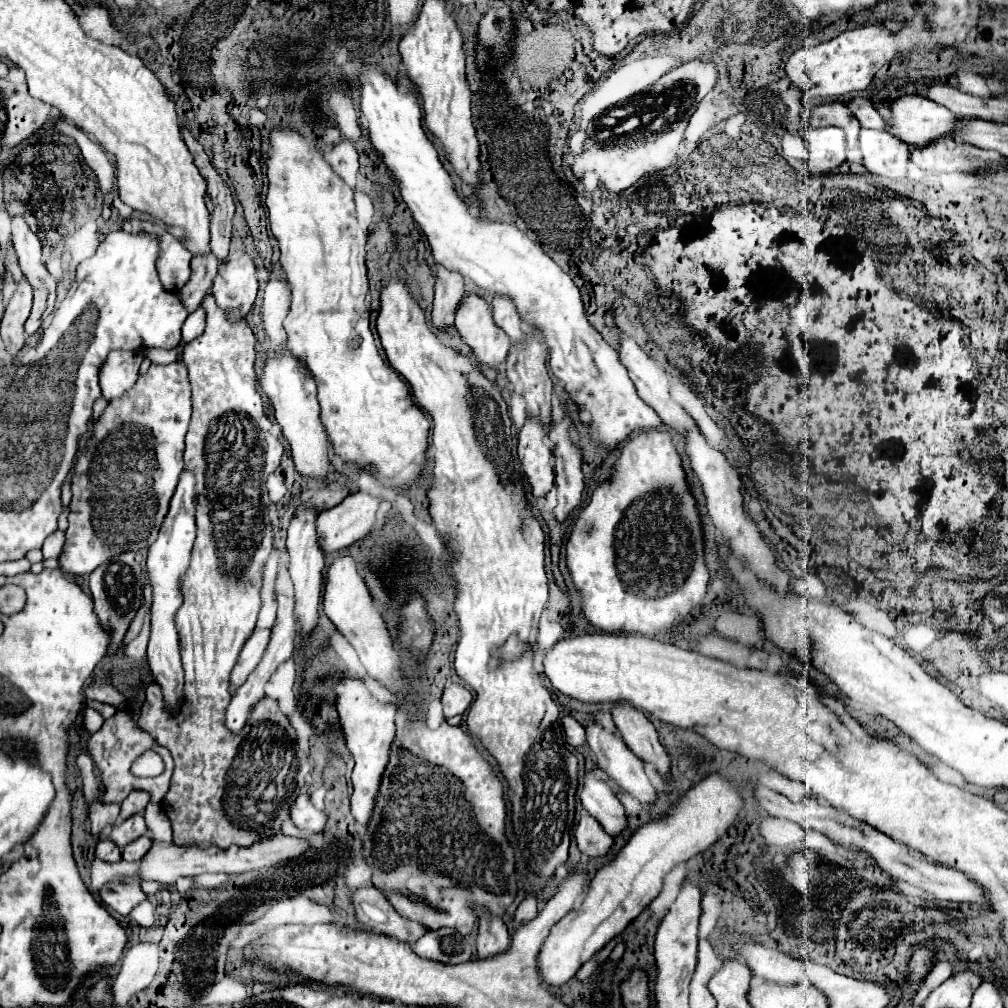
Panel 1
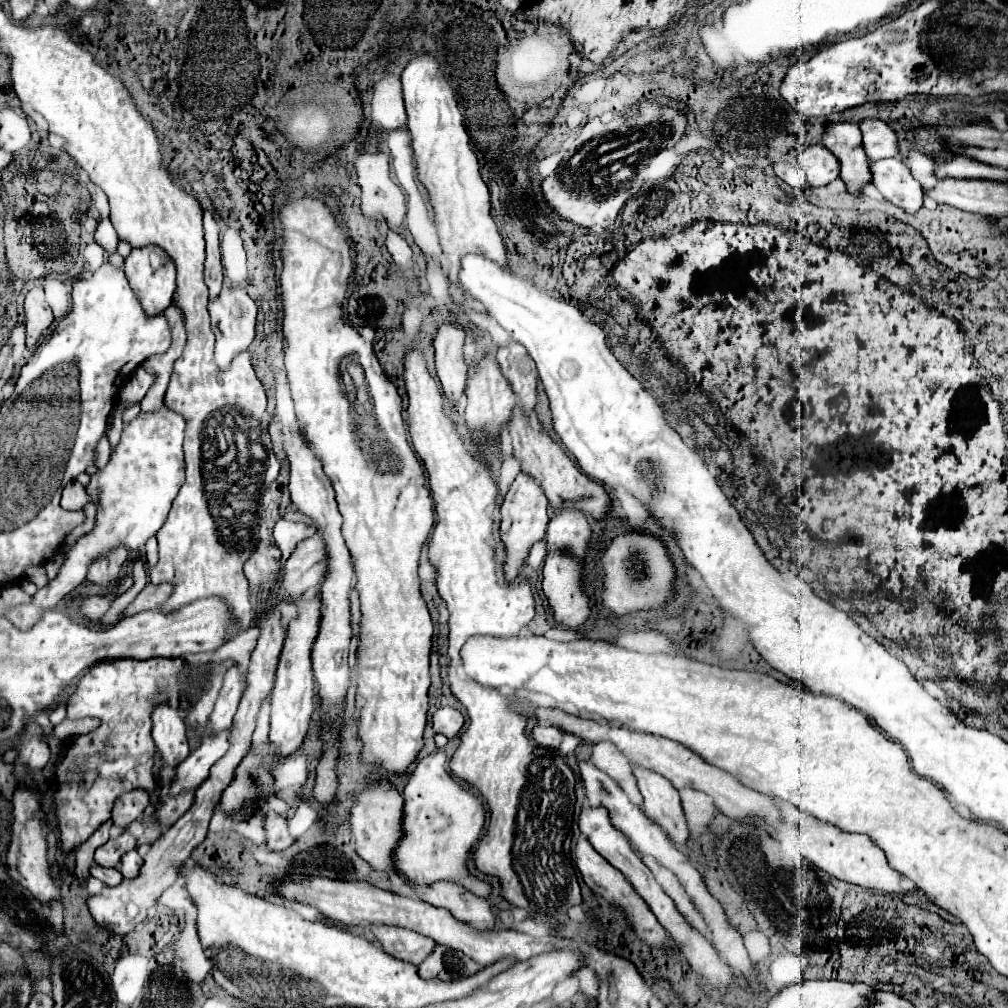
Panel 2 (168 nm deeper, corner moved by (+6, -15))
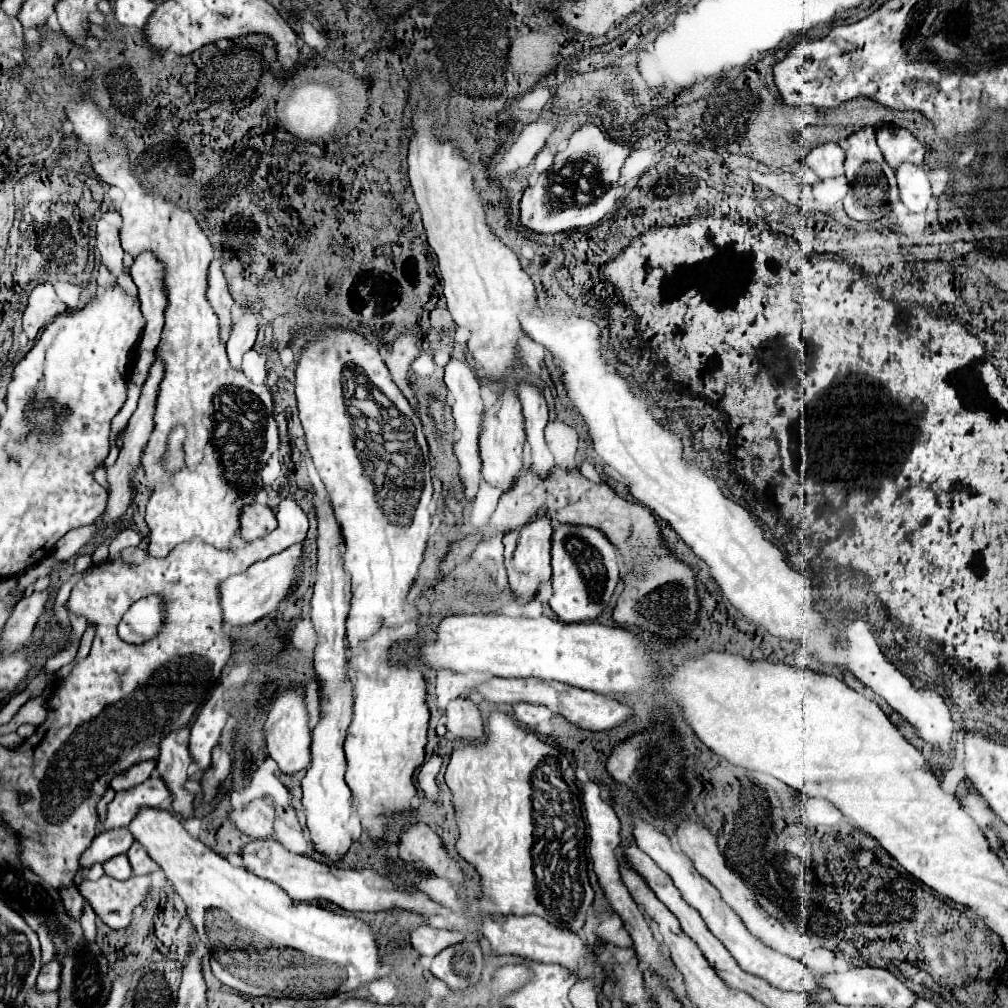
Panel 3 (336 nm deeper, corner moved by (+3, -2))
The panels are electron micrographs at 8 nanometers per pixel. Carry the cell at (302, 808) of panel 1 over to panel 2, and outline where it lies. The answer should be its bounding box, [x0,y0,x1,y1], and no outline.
[264,811,294,851]

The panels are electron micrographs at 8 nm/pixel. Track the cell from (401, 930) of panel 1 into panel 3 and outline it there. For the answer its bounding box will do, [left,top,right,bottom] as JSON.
[409,926,465,956]

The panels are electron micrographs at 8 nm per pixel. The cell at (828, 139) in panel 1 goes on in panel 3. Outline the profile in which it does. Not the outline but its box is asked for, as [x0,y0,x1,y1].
[805,142,845,178]

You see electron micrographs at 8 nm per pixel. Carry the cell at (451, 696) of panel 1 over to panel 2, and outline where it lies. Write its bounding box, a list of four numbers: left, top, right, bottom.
[432,707,464,739]

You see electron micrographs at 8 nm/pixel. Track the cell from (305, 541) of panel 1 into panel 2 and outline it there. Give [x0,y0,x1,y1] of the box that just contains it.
[270,595,320,759]

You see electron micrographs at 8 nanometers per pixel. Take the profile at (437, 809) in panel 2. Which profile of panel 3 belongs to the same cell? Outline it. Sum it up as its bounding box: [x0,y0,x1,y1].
[417,754,443,804]

